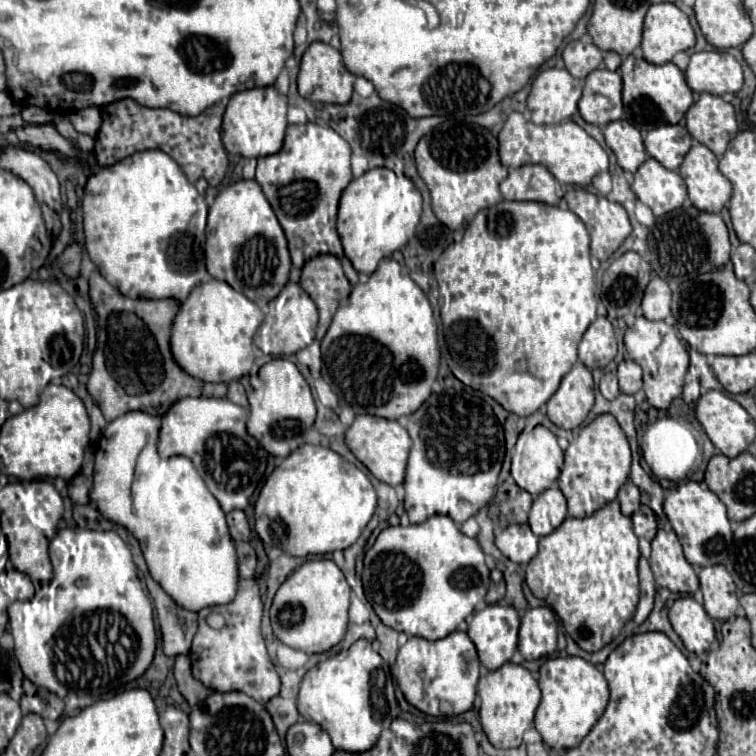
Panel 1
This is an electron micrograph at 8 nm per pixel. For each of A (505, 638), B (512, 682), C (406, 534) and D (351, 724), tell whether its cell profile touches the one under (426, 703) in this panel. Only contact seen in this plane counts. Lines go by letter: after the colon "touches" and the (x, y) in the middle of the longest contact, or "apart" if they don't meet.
A: touches (475, 648)
B: touches (477, 684)
C: touches (434, 639)
D: touches (392, 677)

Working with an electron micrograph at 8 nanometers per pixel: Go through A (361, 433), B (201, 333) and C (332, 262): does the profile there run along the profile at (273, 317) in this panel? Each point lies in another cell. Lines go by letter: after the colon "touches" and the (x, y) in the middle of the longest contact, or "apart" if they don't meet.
A: apart
B: touches (259, 326)
C: touches (315, 305)

